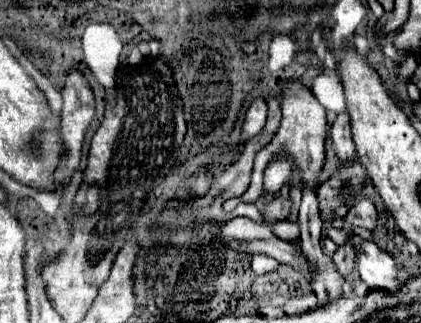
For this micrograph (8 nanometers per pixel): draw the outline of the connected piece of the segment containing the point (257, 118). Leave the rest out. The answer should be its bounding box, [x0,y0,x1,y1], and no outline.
[242,100,266,142]

